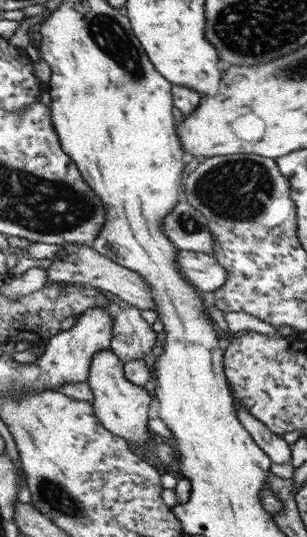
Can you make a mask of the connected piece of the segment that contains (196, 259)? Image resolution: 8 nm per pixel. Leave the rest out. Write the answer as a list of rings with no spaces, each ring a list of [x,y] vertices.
[[[178,250],[175,264],[181,276],[199,292],[219,289],[227,275],[215,258],[202,252]]]

